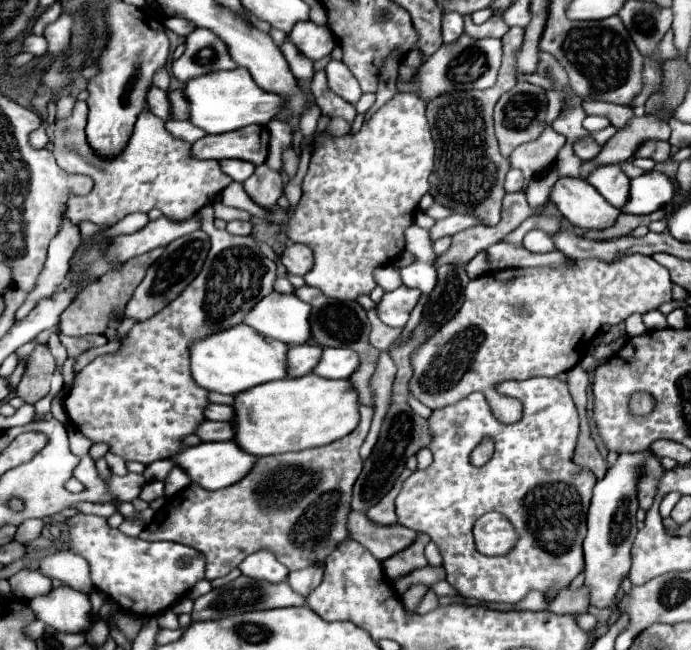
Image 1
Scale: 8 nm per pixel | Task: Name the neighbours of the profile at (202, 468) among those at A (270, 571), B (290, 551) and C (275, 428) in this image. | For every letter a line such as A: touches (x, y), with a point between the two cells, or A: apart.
A: apart
B: touches (226, 485)
C: touches (242, 449)

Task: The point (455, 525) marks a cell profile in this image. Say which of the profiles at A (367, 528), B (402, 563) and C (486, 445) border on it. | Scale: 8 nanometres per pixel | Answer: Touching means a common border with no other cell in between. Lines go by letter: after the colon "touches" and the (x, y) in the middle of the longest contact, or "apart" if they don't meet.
A: touches (407, 528)
B: touches (426, 535)
C: touches (474, 449)

